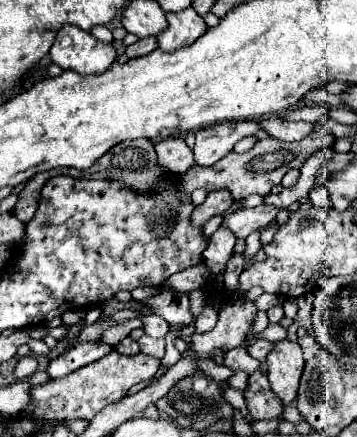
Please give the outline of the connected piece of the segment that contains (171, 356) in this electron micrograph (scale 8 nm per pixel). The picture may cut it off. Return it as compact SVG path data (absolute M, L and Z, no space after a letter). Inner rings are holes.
M183 329L176 331L169 331L166 336L166 352L164 357L160 360L161 366L169 366L171 364L175 364L181 358L180 352L174 346L174 339L177 335L181 335L182 331L193 330L192 329Z

